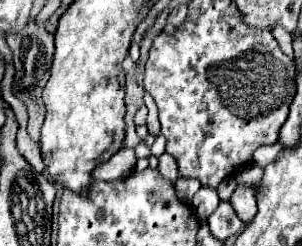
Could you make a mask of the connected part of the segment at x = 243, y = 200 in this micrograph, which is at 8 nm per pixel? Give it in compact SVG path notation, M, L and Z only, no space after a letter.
M237 186L229 198L229 204L233 204L233 210L237 212L237 216L247 224L253 218L253 214L257 212L255 190L247 188L247 186Z

